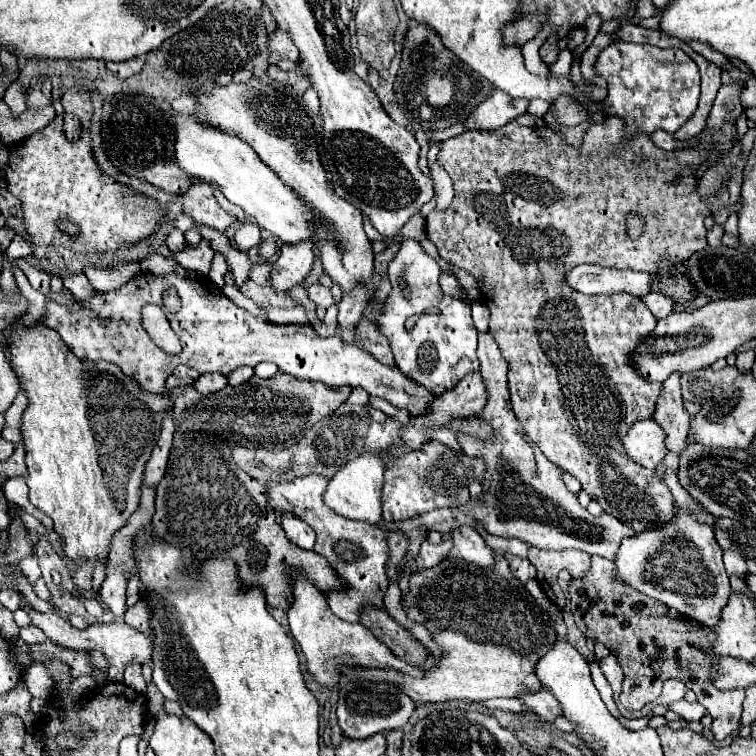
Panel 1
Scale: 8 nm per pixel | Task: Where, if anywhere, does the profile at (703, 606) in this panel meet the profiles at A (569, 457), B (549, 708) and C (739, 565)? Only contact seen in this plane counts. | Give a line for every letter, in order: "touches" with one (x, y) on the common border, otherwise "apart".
A: touches (661, 527)
B: apart
C: touches (724, 564)

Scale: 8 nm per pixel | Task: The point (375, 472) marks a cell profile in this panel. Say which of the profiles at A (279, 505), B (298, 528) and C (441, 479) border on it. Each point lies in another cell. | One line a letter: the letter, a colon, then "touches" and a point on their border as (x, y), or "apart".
A: touches (338, 513)
B: apart
C: touches (381, 489)

